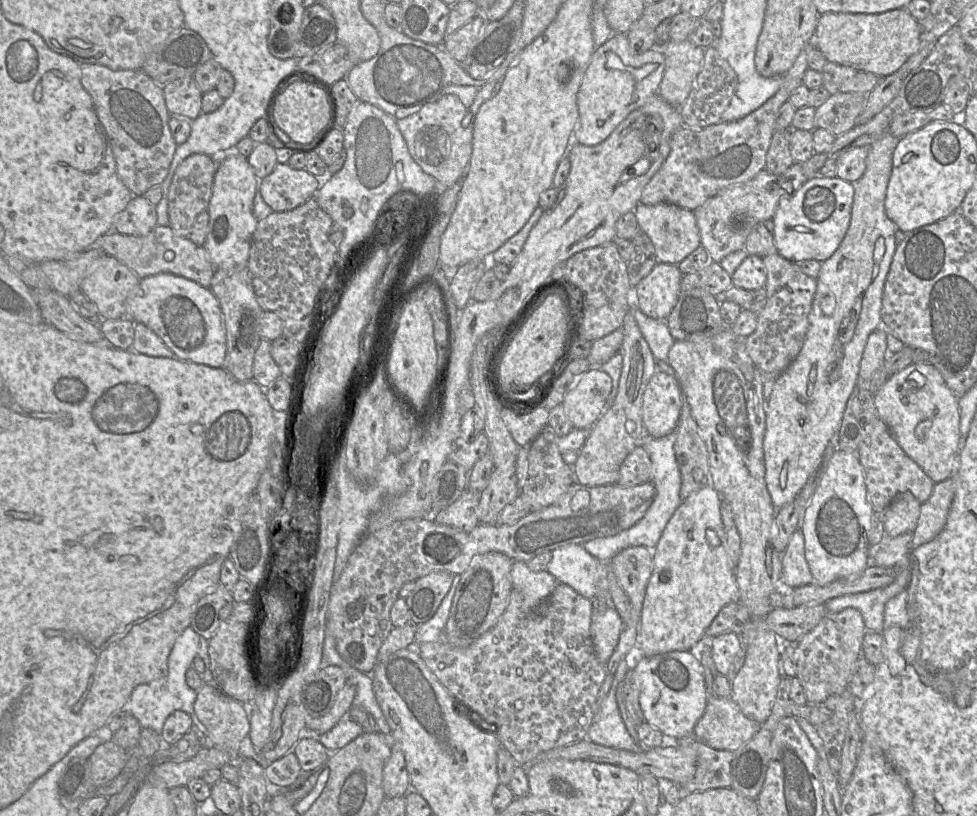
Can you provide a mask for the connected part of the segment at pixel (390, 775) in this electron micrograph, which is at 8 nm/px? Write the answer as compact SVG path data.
M392 746L391 756L383 770L382 785L385 798L405 796L411 790L405 757L397 746Z

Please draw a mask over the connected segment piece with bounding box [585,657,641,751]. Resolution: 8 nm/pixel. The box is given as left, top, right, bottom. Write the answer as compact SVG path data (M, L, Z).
M626 657L619 663L610 690L594 715L593 722L585 738L588 741L621 750L641 750L639 743L635 742L627 731L616 700L619 683L629 669L634 669L634 665L634 657Z

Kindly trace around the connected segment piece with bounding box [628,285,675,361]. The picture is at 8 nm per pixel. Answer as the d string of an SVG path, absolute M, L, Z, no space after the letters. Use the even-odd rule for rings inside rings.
M631 285L628 292L628 310L634 316L655 360L667 360L668 353L675 342L668 325L663 320L653 319L642 313L635 297L635 287Z

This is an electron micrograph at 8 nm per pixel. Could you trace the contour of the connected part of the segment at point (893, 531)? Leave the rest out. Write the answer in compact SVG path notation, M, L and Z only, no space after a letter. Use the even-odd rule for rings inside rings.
M910 492L898 495L882 513L885 536L914 532L920 509L921 503Z

